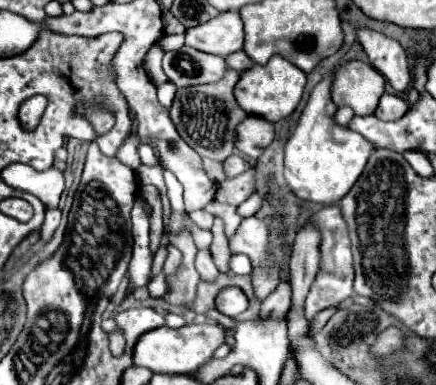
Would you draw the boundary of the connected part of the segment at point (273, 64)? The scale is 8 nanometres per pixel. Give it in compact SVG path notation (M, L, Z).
M272 56L268 64L264 66L254 64L248 72L242 72L240 80L236 82L234 96L240 108L244 108L244 112L254 116L264 116L270 122L278 122L296 110L304 92L304 84L306 84L306 74L300 68L290 64L282 56Z

